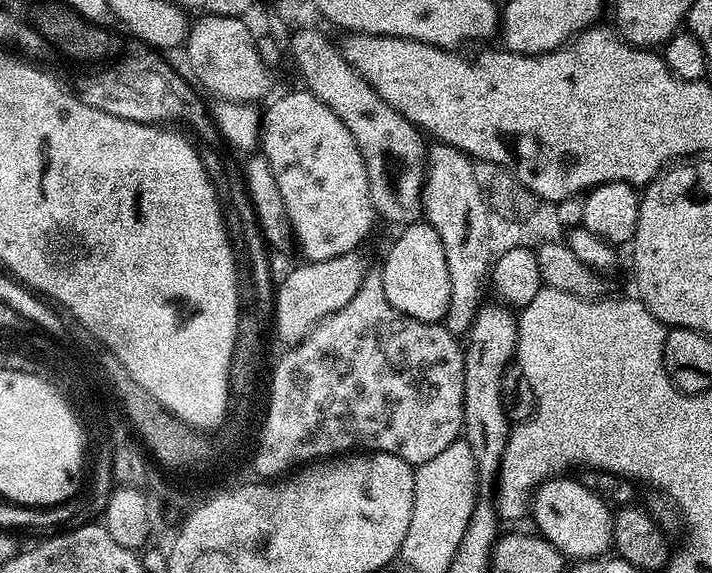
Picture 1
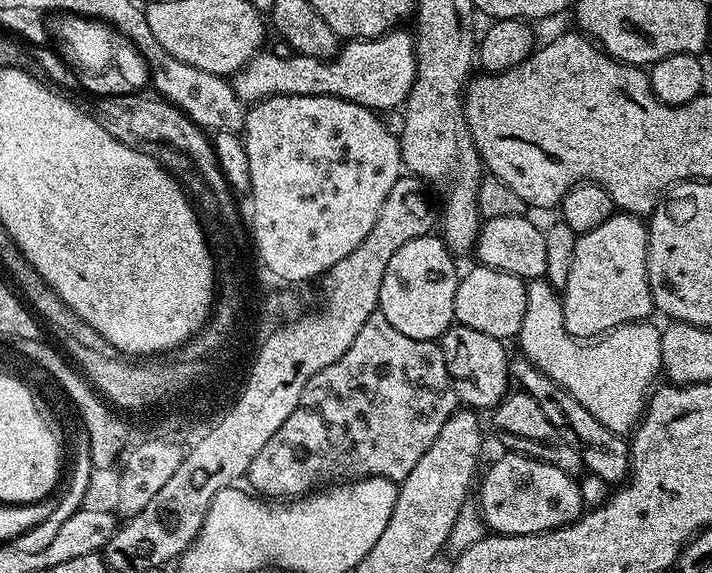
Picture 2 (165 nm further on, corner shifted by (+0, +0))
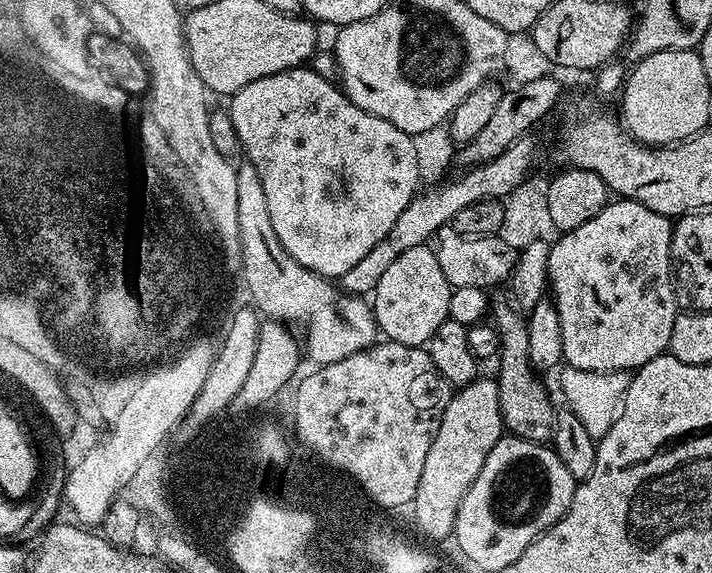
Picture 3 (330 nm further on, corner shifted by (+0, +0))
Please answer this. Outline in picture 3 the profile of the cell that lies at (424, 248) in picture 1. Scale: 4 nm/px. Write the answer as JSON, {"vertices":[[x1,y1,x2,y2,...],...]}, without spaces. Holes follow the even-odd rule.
{"vertices":[[428,244,413,246,406,250,406,254,398,254,398,258,390,262,375,292,371,293,370,303,377,329,387,339,402,346,419,348,427,345,438,326,448,319,452,290,446,282,446,274,442,274,442,266,438,266,435,251]]}

